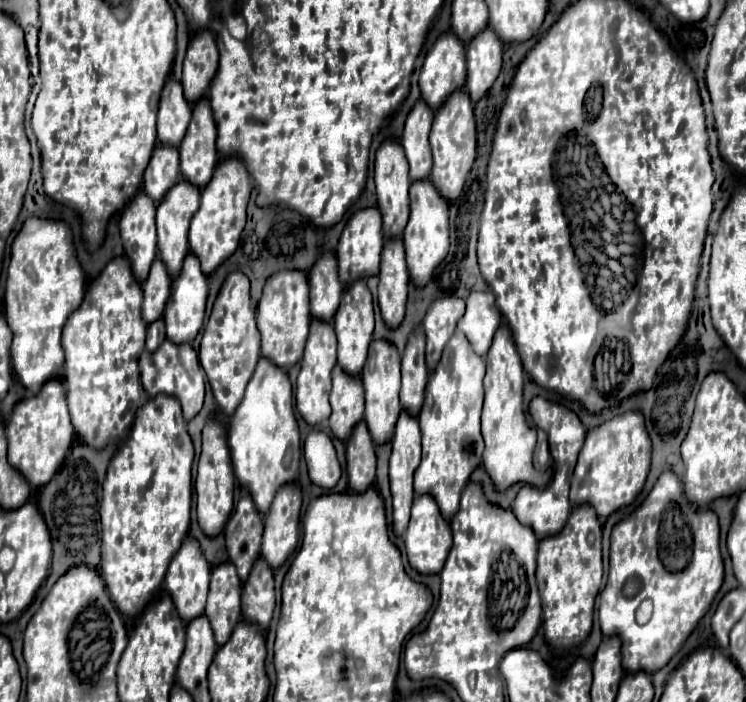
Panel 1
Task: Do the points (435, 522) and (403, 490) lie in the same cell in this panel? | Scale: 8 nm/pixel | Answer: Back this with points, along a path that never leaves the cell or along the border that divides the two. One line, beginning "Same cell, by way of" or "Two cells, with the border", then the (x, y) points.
Two cells, with the border (403, 536), (404, 532), (406, 532), (407, 530), (410, 521), (411, 507), (414, 501), (414, 496), (416, 496), (416, 494)

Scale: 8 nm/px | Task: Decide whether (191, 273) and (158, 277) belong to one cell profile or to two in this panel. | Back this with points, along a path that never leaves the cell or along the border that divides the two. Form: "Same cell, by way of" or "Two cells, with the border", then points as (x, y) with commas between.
Two cells, with the border (162, 318), (167, 301), (169, 300), (171, 294), (171, 283), (173, 277)

